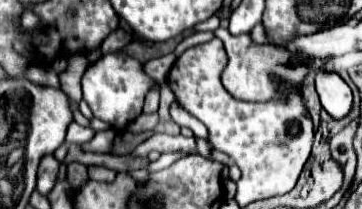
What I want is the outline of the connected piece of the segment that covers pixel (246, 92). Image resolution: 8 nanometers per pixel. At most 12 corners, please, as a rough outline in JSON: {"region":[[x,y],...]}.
{"region":[[217,28],[229,62],[221,82],[239,100],[287,100],[311,70],[295,48]]}

